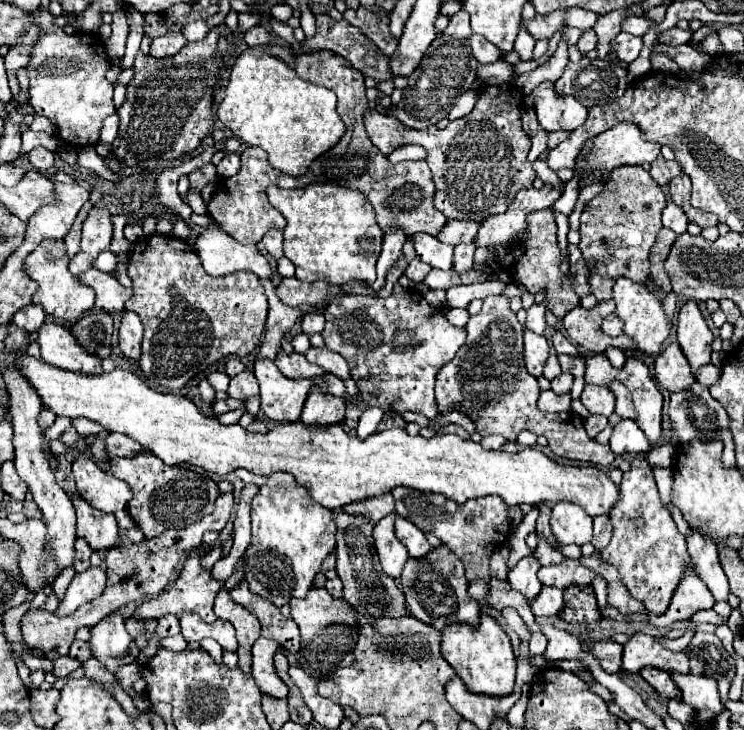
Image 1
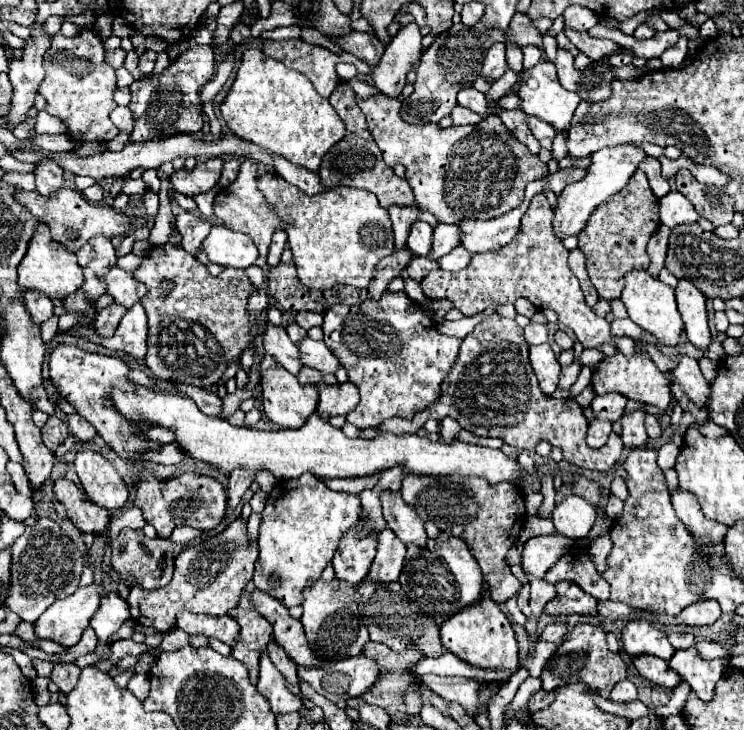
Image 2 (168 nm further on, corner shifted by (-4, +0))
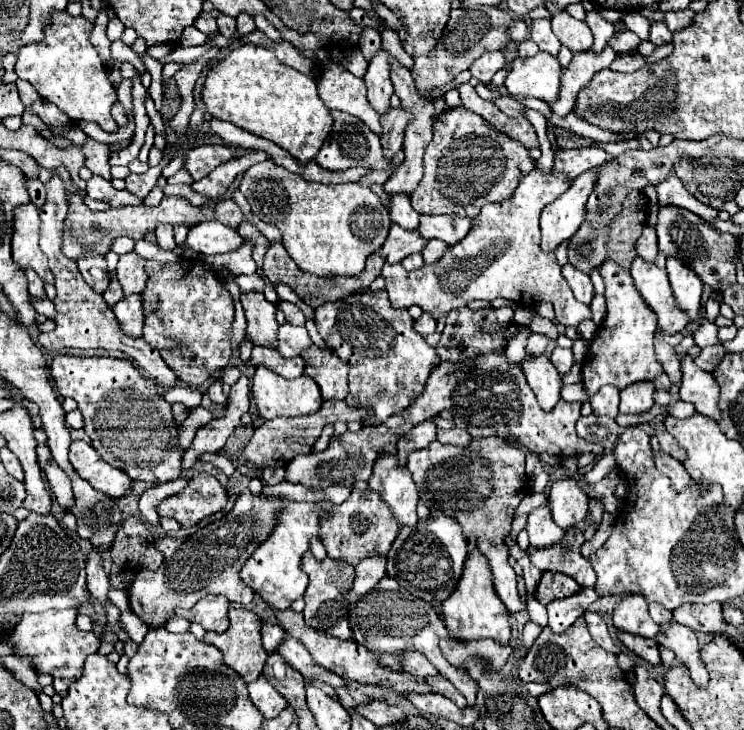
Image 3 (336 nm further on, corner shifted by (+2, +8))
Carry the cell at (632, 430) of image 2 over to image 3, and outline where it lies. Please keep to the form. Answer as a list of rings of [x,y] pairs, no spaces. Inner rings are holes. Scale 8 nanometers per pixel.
[[[639,381],[621,391],[621,413],[645,413],[653,407],[653,381]]]

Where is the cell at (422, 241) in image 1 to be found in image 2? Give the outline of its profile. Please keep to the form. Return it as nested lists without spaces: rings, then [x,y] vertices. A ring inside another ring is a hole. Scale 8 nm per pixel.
[[[415,221],[409,233],[409,249],[413,251],[413,255],[421,255],[427,257],[431,253],[431,239],[433,239],[433,229],[431,225],[423,223],[423,221]]]

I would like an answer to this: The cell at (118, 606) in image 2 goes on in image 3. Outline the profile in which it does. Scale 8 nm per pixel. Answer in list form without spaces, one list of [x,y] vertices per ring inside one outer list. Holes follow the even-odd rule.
[[[91,551],[87,555],[87,589],[99,603],[105,603],[109,587],[111,583],[109,575],[103,569],[103,557],[99,551]]]

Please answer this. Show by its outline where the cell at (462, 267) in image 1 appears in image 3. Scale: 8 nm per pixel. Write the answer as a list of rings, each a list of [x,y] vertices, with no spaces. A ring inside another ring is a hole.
[[[429,239],[425,249],[421,251],[423,255],[423,261],[425,263],[433,263],[437,259],[441,259],[441,251],[445,251],[445,247],[449,247],[447,243],[441,243],[441,239]]]

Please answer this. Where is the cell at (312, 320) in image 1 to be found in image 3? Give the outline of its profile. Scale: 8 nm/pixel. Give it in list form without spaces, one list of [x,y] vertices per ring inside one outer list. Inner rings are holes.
[[[279,301],[277,307],[285,313],[285,317],[287,317],[289,323],[293,323],[293,325],[305,325],[305,315],[303,315],[303,311],[297,305],[293,305],[289,301]]]

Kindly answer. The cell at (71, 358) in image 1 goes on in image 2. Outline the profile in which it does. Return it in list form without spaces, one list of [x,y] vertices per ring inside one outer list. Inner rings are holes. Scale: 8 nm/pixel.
[[[59,343],[49,357],[49,371],[51,371],[51,379],[57,385],[57,389],[67,397],[67,401],[73,403],[73,407],[77,409],[77,413],[81,417],[85,417],[95,429],[97,433],[109,443],[109,447],[127,461],[135,461],[135,453],[141,449],[157,449],[157,443],[149,443],[143,441],[139,437],[133,437],[131,431],[131,423],[129,419],[123,419],[123,415],[119,415],[111,403],[107,403],[107,395],[113,387],[119,387],[121,391],[125,391],[125,387],[135,387],[135,383],[127,381],[127,371],[129,367],[117,359],[117,357],[109,357],[109,355],[99,355],[99,353],[91,353],[91,351],[83,351],[77,345],[67,345],[67,343]]]

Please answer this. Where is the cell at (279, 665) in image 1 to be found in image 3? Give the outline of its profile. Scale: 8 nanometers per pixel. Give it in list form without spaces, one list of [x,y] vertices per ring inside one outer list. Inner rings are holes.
[[[263,621],[261,623],[261,637],[263,637],[265,651],[267,653],[273,653],[277,649],[277,643],[281,643],[281,639],[285,637],[285,631],[279,625],[273,625],[273,623]]]

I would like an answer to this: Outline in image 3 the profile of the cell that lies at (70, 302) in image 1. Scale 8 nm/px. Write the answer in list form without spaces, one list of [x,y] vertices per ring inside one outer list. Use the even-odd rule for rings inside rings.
[[[33,203],[15,207],[11,249],[13,261],[21,269],[33,267],[43,281],[53,283],[53,273],[47,267],[47,255],[39,249],[39,211]]]

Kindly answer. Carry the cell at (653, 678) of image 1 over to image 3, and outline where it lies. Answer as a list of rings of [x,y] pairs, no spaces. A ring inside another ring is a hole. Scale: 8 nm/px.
[[[617,631],[617,637],[619,637],[619,641],[629,651],[633,651],[637,657],[645,659],[647,663],[653,663],[653,665],[659,665],[661,663],[661,657],[659,657],[659,649],[657,649],[657,641],[655,639],[645,639],[645,637],[627,633],[627,631]]]

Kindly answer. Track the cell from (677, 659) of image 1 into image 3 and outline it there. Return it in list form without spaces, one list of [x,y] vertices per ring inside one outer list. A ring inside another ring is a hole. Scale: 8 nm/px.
[[[641,593],[625,595],[613,609],[613,623],[617,629],[625,629],[633,635],[651,637],[655,639],[661,631],[661,625],[657,625],[647,611],[647,601]]]

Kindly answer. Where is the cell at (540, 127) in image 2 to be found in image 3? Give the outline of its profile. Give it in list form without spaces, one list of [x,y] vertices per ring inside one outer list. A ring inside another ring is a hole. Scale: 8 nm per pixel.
[[[499,95],[495,101],[493,101],[505,115],[509,117],[523,117],[523,105],[511,97],[503,97]]]

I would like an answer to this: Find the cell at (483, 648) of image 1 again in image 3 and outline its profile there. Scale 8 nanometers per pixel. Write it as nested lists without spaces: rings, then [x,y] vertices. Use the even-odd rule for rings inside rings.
[[[475,549],[467,555],[463,575],[457,583],[457,589],[453,591],[453,595],[449,595],[449,599],[443,601],[443,613],[445,613],[445,627],[449,635],[457,639],[473,641],[473,639],[491,637],[501,643],[507,643],[511,637],[509,611],[493,587],[493,573],[489,569],[487,559],[483,559],[483,555]]]

